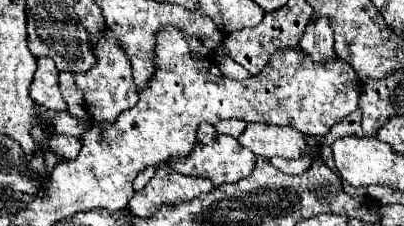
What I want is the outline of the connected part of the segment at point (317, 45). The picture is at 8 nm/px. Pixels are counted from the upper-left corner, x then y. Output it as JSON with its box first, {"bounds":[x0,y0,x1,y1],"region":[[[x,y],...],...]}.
{"bounds":[300,17,336,61],"region":[[[318,17],[318,19],[310,21],[304,29],[300,45],[304,51],[308,51],[312,55],[314,61],[326,61],[328,57],[336,57],[334,33],[332,33],[330,21],[326,17]]]}

